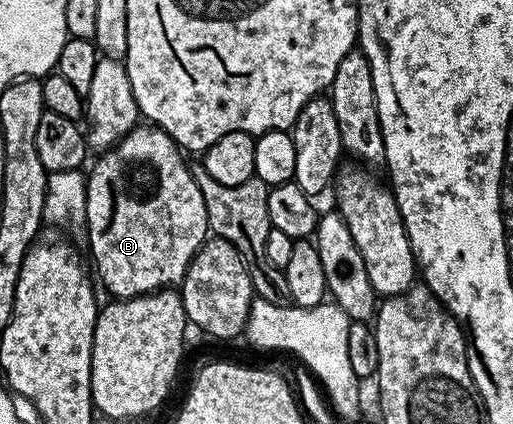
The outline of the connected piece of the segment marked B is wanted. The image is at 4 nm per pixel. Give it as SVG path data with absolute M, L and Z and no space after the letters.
M156 126L132 128L118 144L100 153L87 176L87 210L84 231L89 231L89 252L97 267L96 279L110 292L110 297L130 300L151 292L180 285L191 258L210 235L207 206L193 177L182 149L165 131Z

